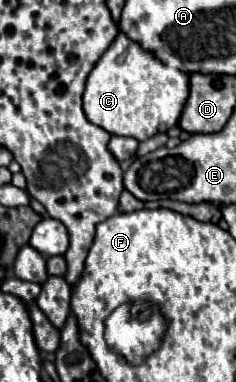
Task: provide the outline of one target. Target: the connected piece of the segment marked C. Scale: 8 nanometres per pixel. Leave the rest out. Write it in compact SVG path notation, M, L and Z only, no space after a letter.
M119 32L111 48L99 58L85 82L83 112L87 120L109 134L147 140L157 132L177 126L179 112L187 102L187 76L177 68L159 64L151 52L143 52L139 44L127 40Z

